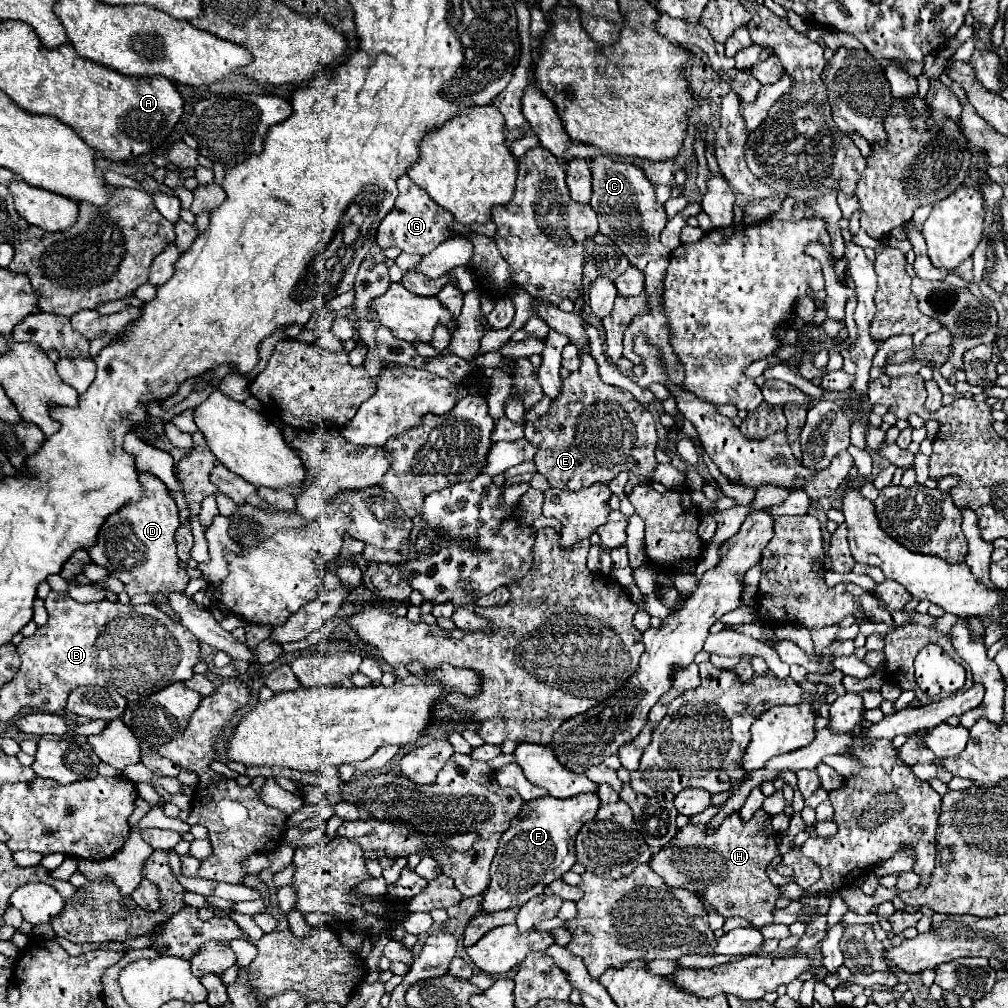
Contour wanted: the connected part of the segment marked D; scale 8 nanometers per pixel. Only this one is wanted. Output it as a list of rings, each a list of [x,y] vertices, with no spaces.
[[[140,474],[140,484],[144,488],[144,496],[112,514],[98,532],[98,542],[90,548],[90,558],[94,564],[108,570],[110,576],[116,576],[128,596],[134,594],[170,594],[184,592],[190,576],[182,570],[176,556],[174,532],[180,526],[178,506],[168,492],[168,488],[150,474]]]

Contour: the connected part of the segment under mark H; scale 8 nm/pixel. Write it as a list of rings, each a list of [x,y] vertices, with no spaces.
[[[758,810],[748,822],[742,822],[738,814],[732,814],[722,822],[718,834],[702,834],[702,826],[688,824],[674,838],[672,846],[662,848],[652,860],[650,868],[664,878],[668,886],[686,888],[694,894],[702,894],[702,904],[712,906],[724,918],[740,916],[752,926],[762,928],[772,924],[772,910],[780,896],[780,888],[774,886],[766,874],[766,866],[778,856],[776,832],[772,830],[770,816]]]

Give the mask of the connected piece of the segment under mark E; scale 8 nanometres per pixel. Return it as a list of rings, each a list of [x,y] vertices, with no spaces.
[[[588,352],[582,354],[580,370],[564,380],[550,410],[538,420],[526,422],[524,436],[540,446],[534,456],[538,474],[542,474],[552,488],[560,490],[580,490],[596,482],[606,484],[620,472],[652,480],[658,466],[654,458],[658,436],[650,410],[630,392],[604,384],[598,376],[598,364]]]

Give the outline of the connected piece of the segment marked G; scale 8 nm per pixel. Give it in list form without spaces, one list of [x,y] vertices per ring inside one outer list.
[[[402,176],[398,178],[398,198],[396,198],[396,206],[394,210],[382,220],[382,226],[378,226],[378,234],[376,234],[376,242],[380,248],[392,248],[398,246],[404,252],[410,254],[430,254],[442,240],[446,240],[446,236],[456,236],[454,232],[448,230],[448,226],[454,222],[454,218],[450,216],[450,212],[442,210],[438,204],[434,204],[434,200],[422,190],[418,188],[410,178]]]

